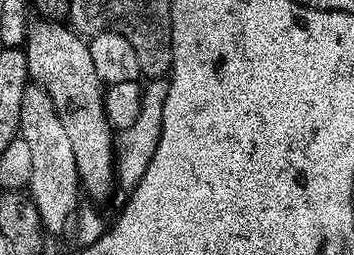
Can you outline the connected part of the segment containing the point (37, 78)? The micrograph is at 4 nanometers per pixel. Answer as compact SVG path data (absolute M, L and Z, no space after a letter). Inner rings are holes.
M34 18L23 44L30 80L51 97L60 123L71 141L84 194L105 199L115 191L115 132L105 115L105 91L95 64L91 62L88 42L64 22Z

